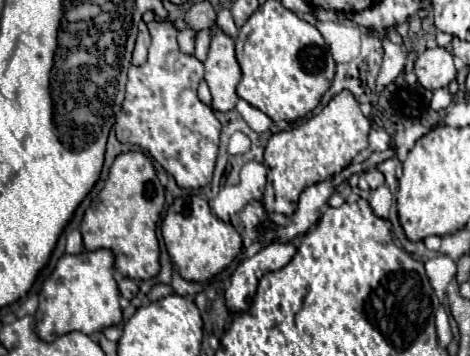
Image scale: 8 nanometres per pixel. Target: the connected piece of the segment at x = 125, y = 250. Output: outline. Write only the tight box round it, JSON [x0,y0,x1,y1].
[80,150,164,280]

